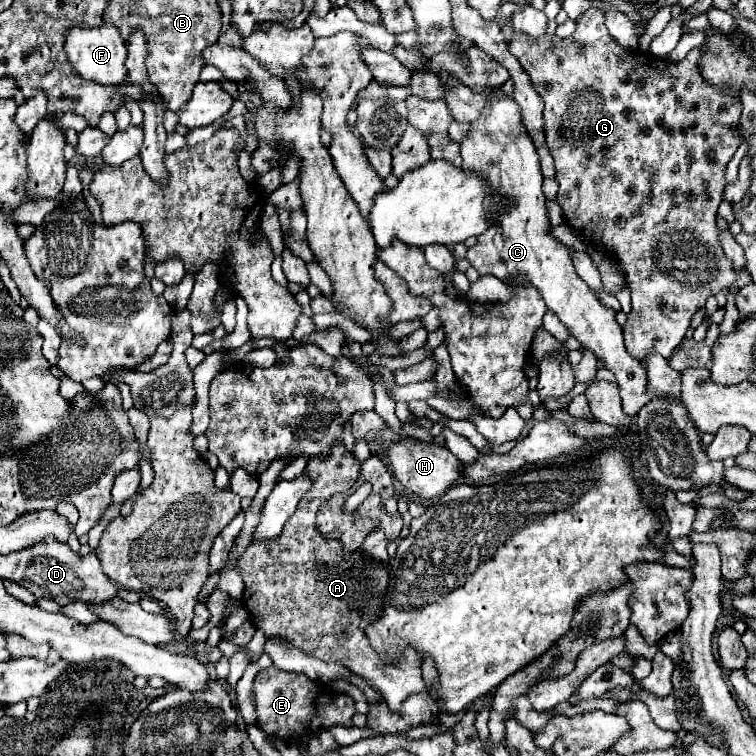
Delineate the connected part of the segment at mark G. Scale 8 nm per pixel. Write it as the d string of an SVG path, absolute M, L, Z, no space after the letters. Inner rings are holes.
M591 7L576 22L576 30L571 39L557 39L557 37L541 37L541 39L531 39L525 33L515 33L515 37L509 41L509 51L519 59L523 69L527 71L535 91L541 95L545 101L545 143L549 147L549 153L555 159L555 179L559 183L559 193L557 201L563 209L563 215L567 223L579 231L585 239L589 239L591 247L597 247L605 253L617 255L617 259L625 265L627 271L627 285L631 287L631 299L633 299L633 309L627 315L627 323L623 325L623 335L625 335L625 345L627 351L637 357L639 361L645 361L649 355L659 353L663 357L669 357L673 349L683 341L685 331L689 329L689 321L693 313L699 307L705 307L705 301L709 295L715 295L723 289L729 289L731 285L745 287L751 283L749 273L735 275L731 269L731 261L725 257L719 241L719 229L715 223L717 207L723 201L723 189L725 189L725 165L737 151L741 143L741 99L737 95L729 95L729 91L721 91L721 87L713 87L713 83L705 83L705 77L701 75L701 49L695 47L687 53L683 61L667 61L667 59L657 59L655 55L649 53L637 53L631 49L623 49L607 31L605 27L605 17L603 11L597 7Z

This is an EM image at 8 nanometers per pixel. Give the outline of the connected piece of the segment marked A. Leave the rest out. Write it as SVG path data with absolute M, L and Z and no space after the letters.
M341 441L333 445L333 453L327 455L327 459L309 459L307 469L311 471L313 487L301 499L285 531L281 531L277 539L265 541L265 547L253 539L237 561L245 583L241 603L267 639L277 637L285 645L325 663L349 663L351 673L363 677L365 683L385 699L389 711L399 711L405 697L425 693L427 685L421 679L421 661L413 647L403 649L399 663L387 665L381 663L377 651L369 647L369 639L365 637L365 627L383 615L389 565L367 557L361 549L349 555L337 539L321 537L315 525L319 505L335 491L353 487L359 477L359 467L361 463L349 455Z

